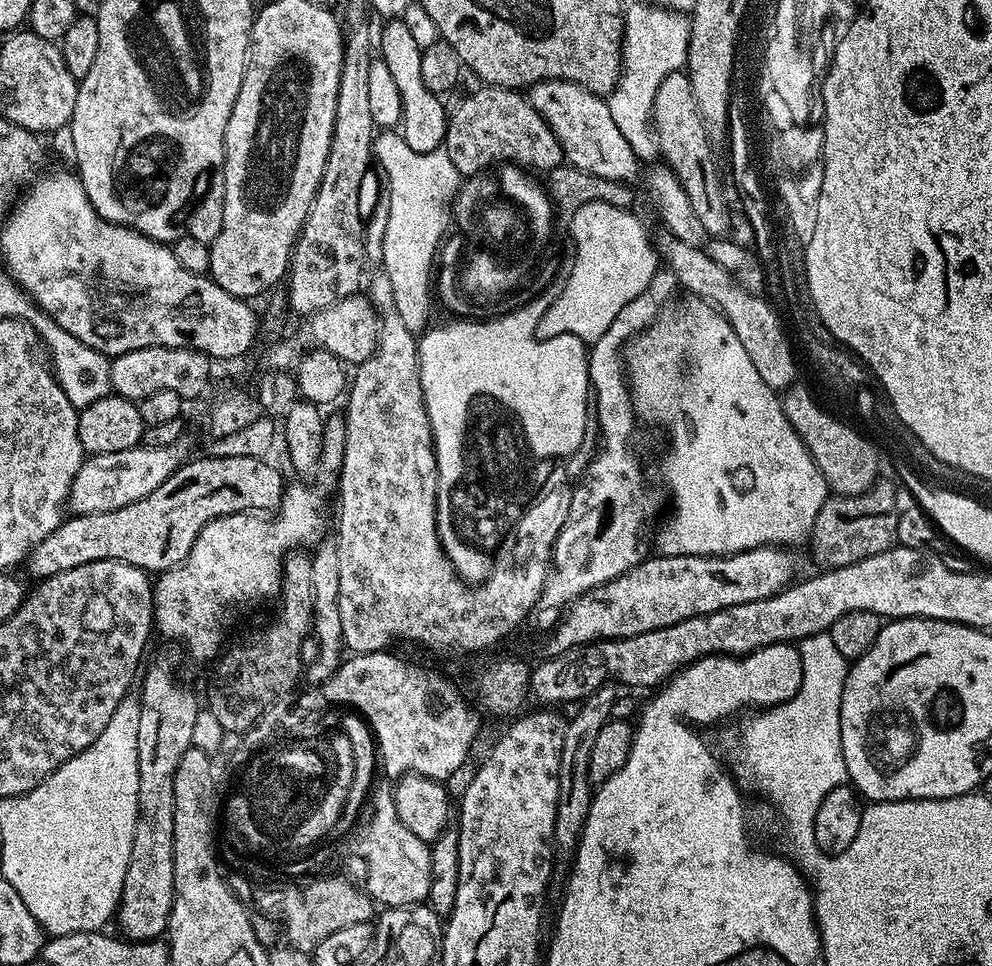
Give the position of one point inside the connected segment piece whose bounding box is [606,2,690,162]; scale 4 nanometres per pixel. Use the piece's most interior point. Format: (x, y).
(655, 44)

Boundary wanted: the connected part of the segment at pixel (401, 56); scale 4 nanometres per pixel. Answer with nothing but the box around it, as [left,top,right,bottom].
[378,18,448,153]

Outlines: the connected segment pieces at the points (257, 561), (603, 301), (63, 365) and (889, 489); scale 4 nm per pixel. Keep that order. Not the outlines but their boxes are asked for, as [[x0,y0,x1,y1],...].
[[152,483,330,660],[536,202,658,342],[24,308,112,410],[810,478,900,570]]

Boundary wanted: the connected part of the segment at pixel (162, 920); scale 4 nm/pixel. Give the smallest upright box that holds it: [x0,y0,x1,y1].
[118,664,202,942]

